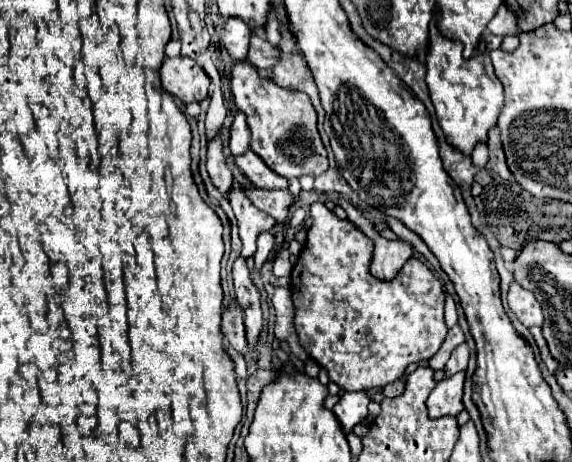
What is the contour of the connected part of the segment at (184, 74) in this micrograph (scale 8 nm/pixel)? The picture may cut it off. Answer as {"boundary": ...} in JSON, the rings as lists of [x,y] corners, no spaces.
{"boundary":[[[185,56],[165,58],[161,66],[161,84],[165,92],[185,104],[201,102],[209,94],[209,76],[195,60]]]}

